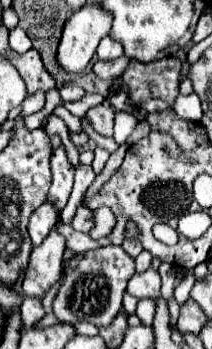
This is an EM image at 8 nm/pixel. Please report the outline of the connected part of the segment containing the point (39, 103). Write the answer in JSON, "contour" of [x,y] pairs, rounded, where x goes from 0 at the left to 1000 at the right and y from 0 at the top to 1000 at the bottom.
{"contour":[[[179,261],[175,275],[132,275],[99,298],[108,330],[146,330],[203,309],[212,298],[212,266],[203,261]]]}

